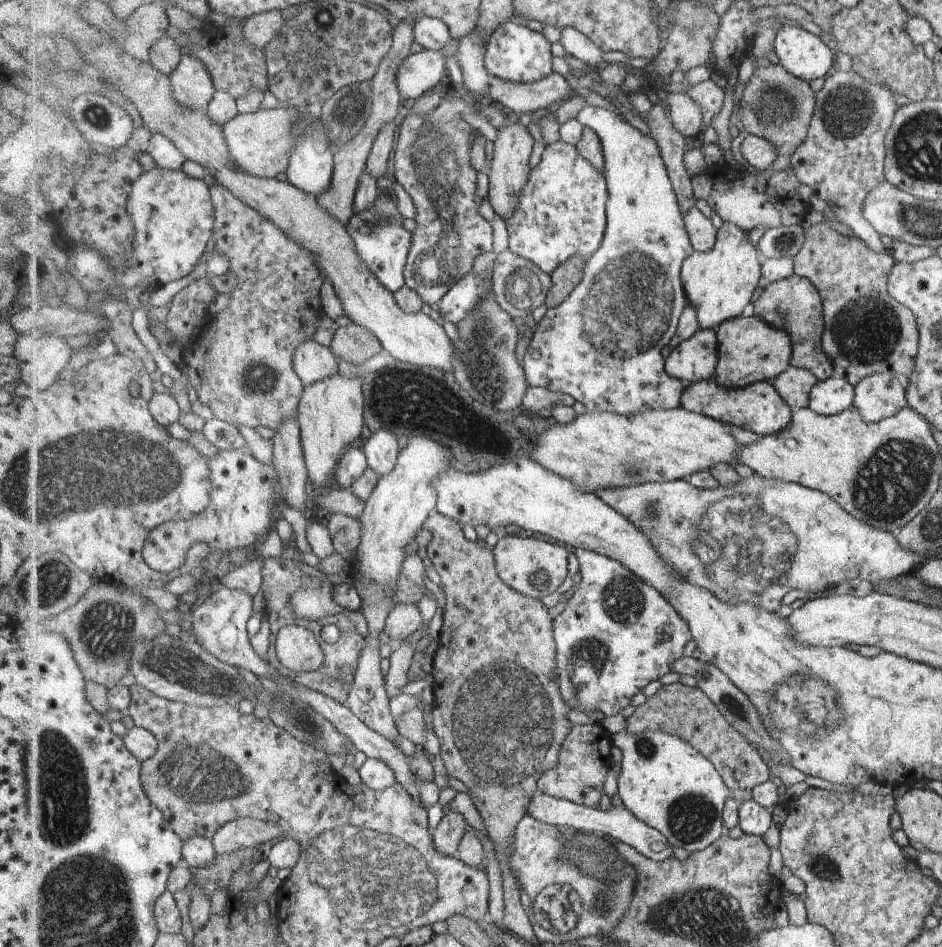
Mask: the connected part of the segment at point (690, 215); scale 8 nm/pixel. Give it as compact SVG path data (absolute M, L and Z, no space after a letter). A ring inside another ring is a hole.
M690 208L684 215L692 245L699 253L708 253L716 247L718 229L713 220L707 218L699 208Z

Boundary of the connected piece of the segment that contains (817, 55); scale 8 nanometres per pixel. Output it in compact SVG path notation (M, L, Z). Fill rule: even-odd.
M783 26L775 36L774 50L780 63L797 78L811 82L833 70L836 55L819 35L802 27Z

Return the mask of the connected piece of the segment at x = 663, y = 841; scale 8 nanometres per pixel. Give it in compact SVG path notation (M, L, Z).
M538 790L532 798L532 802L528 804L528 814L534 816L537 820L555 826L573 827L588 833L597 832L600 836L607 835L615 841L628 844L637 852L654 860L654 862L660 863L673 857L674 846L668 842L667 838L663 837L662 832L643 822L632 810L625 806L613 806L609 810L603 811L595 807L580 805L567 799L558 799Z

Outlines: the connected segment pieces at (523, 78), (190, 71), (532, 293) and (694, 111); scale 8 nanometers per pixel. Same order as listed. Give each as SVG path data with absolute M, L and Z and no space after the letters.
M511 20L496 28L486 44L484 63L491 75L516 83L537 82L554 73L551 41L543 32L535 32L519 21Z
M191 52L183 55L171 74L176 99L194 111L207 110L216 95L213 78L201 59Z
M509 248L503 254L503 258L497 258L495 264L495 296L497 302L501 304L507 312L529 313L531 306L544 304L548 292L553 286L552 275L539 268L532 260L527 260Z
M685 93L665 94L674 127L687 139L697 137L703 129L703 112L699 104Z

